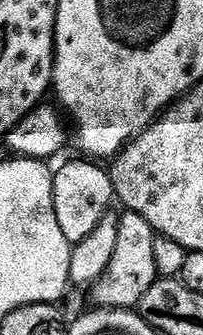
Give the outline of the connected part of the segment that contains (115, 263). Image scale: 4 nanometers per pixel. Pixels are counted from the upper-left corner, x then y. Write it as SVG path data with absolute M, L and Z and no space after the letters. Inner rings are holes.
M125 211L120 216L118 226L118 246L114 246L114 258L110 258L110 266L106 274L97 284L93 284L90 289L92 304L98 308L126 308L135 309L140 303L140 299L150 286L158 279L156 267L154 266L154 238L158 235L142 218L142 214L134 214Z

